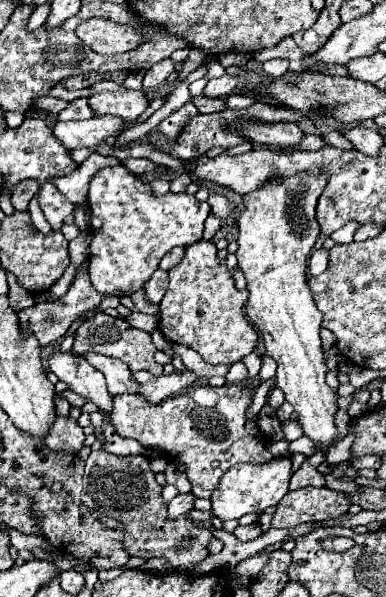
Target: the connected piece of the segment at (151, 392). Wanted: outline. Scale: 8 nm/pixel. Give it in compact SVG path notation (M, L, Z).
M189 370L177 374L177 372L171 372L169 376L161 376L161 378L155 378L153 374L149 372L137 372L133 374L133 380L139 384L139 392L149 404L157 404L157 402L163 402L165 398L169 398L171 394L191 386L197 376Z

